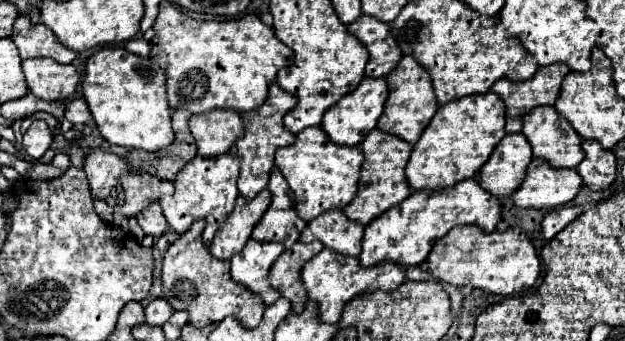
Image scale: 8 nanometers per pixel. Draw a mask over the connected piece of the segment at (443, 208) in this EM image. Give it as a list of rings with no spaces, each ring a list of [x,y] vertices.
[[[474,178],[454,184],[452,188],[440,188],[436,192],[412,192],[404,202],[390,208],[388,212],[382,212],[376,220],[372,220],[372,224],[364,228],[360,264],[368,268],[376,266],[378,262],[392,260],[402,268],[418,266],[428,258],[432,244],[446,236],[454,226],[474,224],[486,232],[494,232],[502,220],[500,210],[500,200],[486,192]]]

